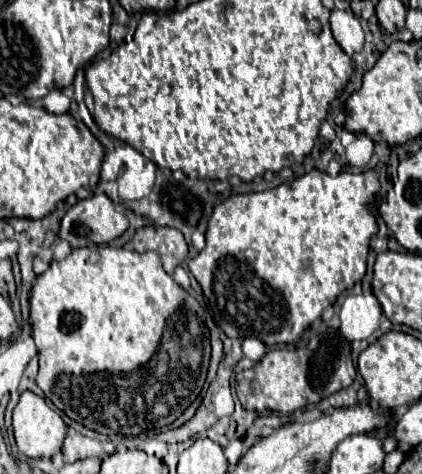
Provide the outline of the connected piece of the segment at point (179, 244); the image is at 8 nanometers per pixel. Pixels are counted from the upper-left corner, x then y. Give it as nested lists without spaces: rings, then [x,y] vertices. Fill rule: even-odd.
[[[142,227],[136,231],[133,243],[135,251],[140,253],[156,250],[162,256],[162,266],[168,274],[174,274],[174,268],[188,256],[188,244],[176,228]]]

